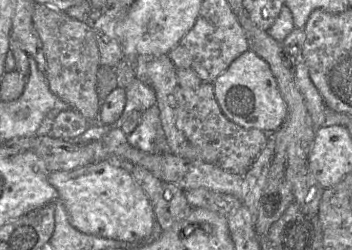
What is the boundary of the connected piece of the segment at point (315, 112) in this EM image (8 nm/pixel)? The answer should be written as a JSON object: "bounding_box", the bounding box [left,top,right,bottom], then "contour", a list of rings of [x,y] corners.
{"bounding_box":[293,58,327,128],"contour":[[[293,58],[293,68],[296,84],[301,92],[307,111],[315,128],[326,125],[327,109],[322,96],[312,83],[306,64],[298,58]]]}

